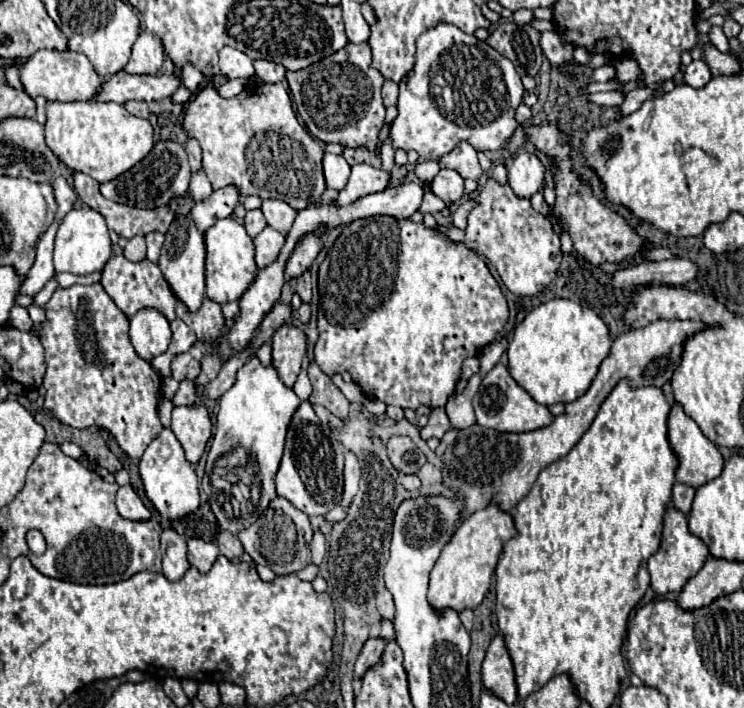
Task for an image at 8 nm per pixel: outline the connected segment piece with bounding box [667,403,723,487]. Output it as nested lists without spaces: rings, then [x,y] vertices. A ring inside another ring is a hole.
[[[679,403],[671,405],[667,429],[669,429],[669,433],[667,433],[669,445],[671,445],[671,449],[679,461],[679,467],[675,471],[675,481],[687,483],[691,487],[701,487],[709,481],[707,475],[719,475],[723,471],[723,457],[721,457],[719,449],[701,433],[699,425],[689,415],[685,415],[685,411]]]

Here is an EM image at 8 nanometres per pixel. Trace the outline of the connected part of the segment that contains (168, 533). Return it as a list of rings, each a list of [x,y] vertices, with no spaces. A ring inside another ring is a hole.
[[[163,529],[161,555],[163,555],[163,575],[169,581],[179,581],[183,573],[189,569],[189,561],[187,561],[185,539],[177,531]]]

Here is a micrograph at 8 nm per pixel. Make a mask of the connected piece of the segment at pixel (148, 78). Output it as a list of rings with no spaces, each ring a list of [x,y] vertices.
[[[119,71],[103,81],[103,89],[95,93],[95,101],[115,101],[125,103],[131,99],[153,101],[171,97],[173,91],[181,85],[177,75],[129,75]]]

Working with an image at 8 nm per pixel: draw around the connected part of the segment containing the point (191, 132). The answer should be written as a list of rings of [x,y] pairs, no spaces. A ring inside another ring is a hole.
[[[263,83],[263,85],[257,85],[257,87],[251,87],[243,93],[239,93],[237,97],[231,97],[231,99],[223,99],[217,95],[215,87],[213,85],[205,85],[203,89],[199,89],[193,97],[193,101],[189,99],[187,107],[185,107],[185,119],[183,119],[183,127],[187,129],[187,135],[189,137],[195,137],[201,145],[201,161],[203,161],[203,171],[207,173],[213,189],[221,189],[229,183],[237,185],[241,195],[259,195],[261,199],[281,199],[281,201],[287,201],[293,209],[305,209],[309,205],[309,199],[311,203],[315,203],[323,191],[325,191],[325,177],[323,177],[323,167],[321,167],[321,159],[323,159],[323,147],[309,135],[309,131],[297,121],[293,109],[291,109],[291,97],[289,97],[289,91],[284,83]]]

